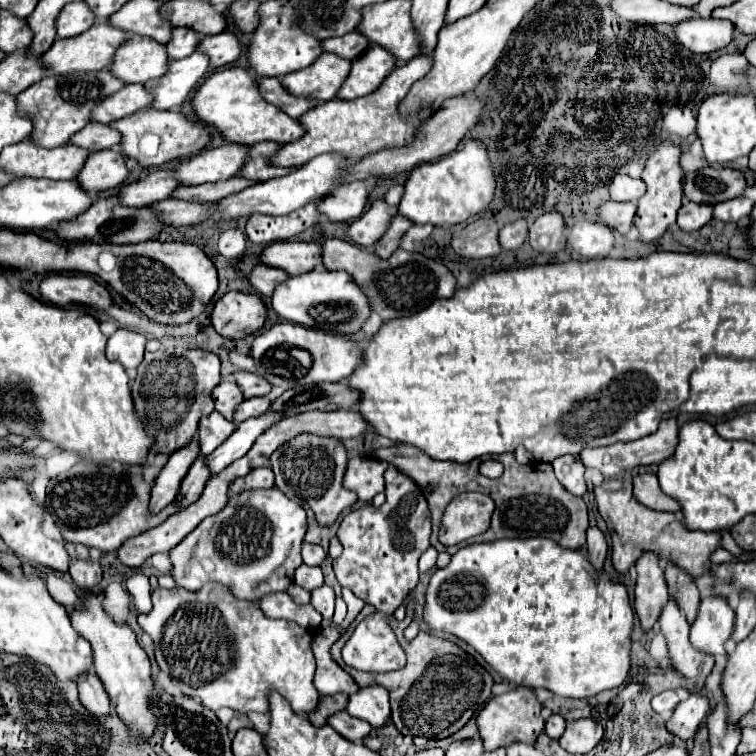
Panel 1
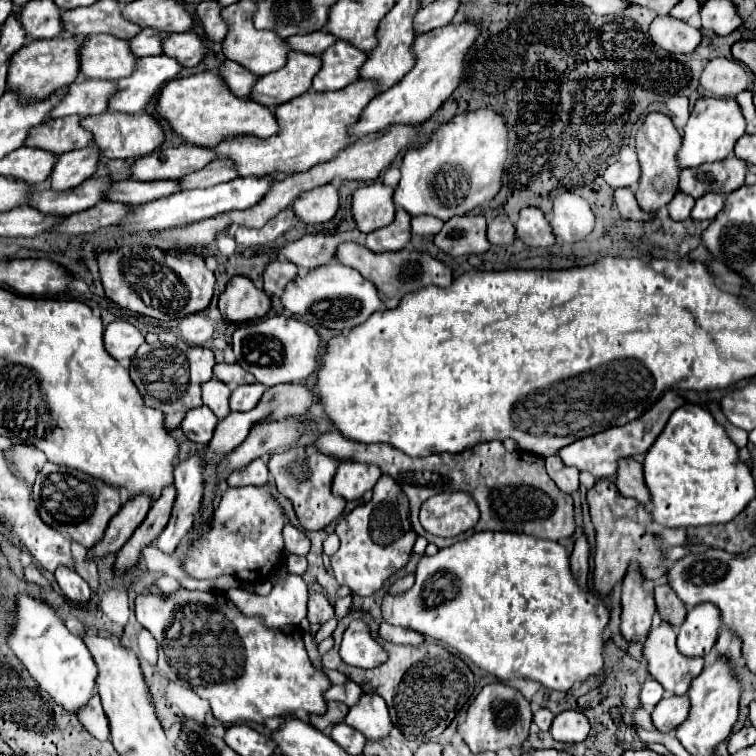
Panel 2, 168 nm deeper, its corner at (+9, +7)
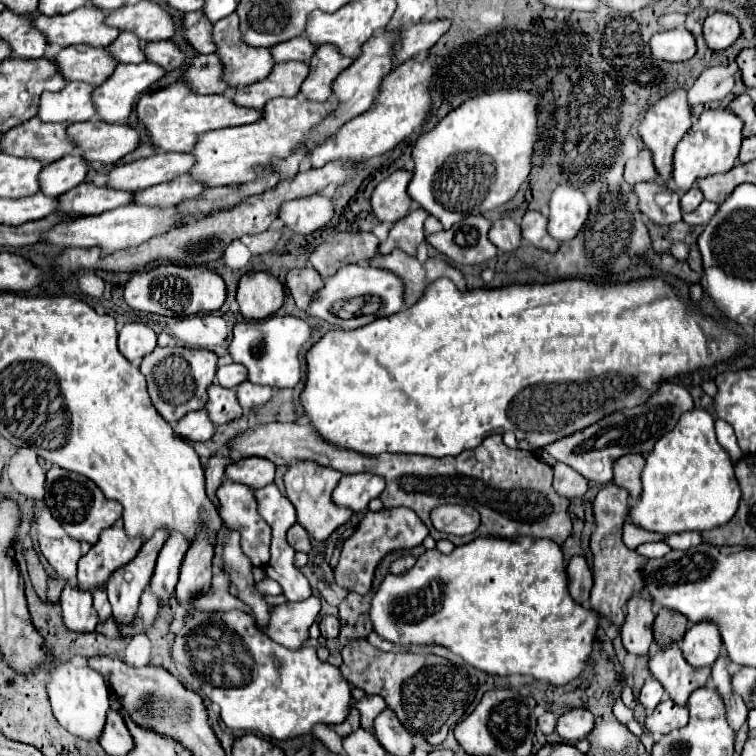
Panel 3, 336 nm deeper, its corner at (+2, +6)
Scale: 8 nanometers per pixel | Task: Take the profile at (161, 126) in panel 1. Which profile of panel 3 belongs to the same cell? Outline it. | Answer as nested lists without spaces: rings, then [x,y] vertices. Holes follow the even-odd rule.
[[[100,119],[72,123],[66,129],[68,139],[80,149],[88,163],[112,165],[138,147],[138,133],[124,123],[106,123]]]

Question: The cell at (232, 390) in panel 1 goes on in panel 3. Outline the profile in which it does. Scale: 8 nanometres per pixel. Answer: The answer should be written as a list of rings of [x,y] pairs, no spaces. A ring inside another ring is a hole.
[[[220,385],[208,387],[208,401],[204,409],[208,411],[208,417],[214,425],[224,425],[242,417],[242,407],[236,399],[236,391],[224,389]]]

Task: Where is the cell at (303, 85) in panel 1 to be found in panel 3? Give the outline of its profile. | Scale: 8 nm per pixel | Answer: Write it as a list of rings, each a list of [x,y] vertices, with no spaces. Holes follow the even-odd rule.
[[[300,61],[276,63],[272,73],[266,79],[236,89],[234,103],[240,107],[262,111],[270,99],[296,97],[306,75],[308,75],[306,63],[300,63]]]

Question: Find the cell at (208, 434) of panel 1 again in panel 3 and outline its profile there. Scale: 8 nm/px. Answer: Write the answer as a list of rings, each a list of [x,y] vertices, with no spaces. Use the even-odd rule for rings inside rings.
[[[204,409],[200,411],[190,411],[180,419],[180,423],[174,425],[174,433],[186,441],[208,441],[212,439],[216,427],[208,419],[208,413]]]

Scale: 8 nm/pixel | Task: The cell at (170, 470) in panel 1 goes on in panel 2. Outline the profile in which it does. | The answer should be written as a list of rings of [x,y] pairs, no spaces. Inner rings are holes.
[[[147,494],[129,498],[127,504],[123,504],[123,508],[119,510],[119,514],[113,516],[113,520],[109,522],[109,528],[107,528],[103,540],[97,546],[93,546],[93,550],[89,550],[89,558],[105,556],[109,552],[119,552],[123,548],[123,544],[131,538],[135,528],[145,520],[145,516],[151,508],[151,502],[153,502],[153,498]]]

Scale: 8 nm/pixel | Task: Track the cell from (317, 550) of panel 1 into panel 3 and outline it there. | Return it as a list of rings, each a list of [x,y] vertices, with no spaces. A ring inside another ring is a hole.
[[[294,523],[294,525],[288,529],[286,541],[288,541],[290,547],[294,547],[296,551],[304,551],[304,553],[310,551],[310,535],[308,535],[306,529],[304,529],[302,525],[298,525],[298,523]]]

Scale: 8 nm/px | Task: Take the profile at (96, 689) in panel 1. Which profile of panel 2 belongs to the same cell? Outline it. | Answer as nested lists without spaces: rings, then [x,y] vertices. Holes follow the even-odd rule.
[[[97,694],[85,704],[85,708],[77,710],[77,718],[79,718],[79,722],[97,740],[107,740],[109,738],[109,722],[107,722],[107,716],[105,716],[105,712],[101,708],[101,702],[99,702],[99,696]]]

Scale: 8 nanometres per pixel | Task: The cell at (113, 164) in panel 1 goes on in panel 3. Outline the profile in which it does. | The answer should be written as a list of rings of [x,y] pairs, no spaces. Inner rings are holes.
[[[78,153],[62,157],[52,165],[46,165],[40,173],[40,191],[44,191],[44,195],[58,197],[82,183],[86,173],[88,163]]]

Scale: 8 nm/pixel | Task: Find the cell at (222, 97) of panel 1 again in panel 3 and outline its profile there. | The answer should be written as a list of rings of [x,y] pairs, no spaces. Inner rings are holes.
[[[182,81],[140,95],[140,101],[136,103],[136,115],[138,121],[146,127],[152,145],[166,153],[190,153],[200,133],[254,123],[256,119],[262,117],[260,111],[238,107],[232,99],[224,95],[196,95],[190,91],[188,85],[184,87]]]

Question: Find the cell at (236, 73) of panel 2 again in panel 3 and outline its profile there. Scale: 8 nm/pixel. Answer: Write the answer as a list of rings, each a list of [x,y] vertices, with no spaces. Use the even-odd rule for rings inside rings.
[[[216,53],[192,57],[184,73],[184,81],[198,95],[222,93],[228,89],[228,85],[222,79],[222,63]]]

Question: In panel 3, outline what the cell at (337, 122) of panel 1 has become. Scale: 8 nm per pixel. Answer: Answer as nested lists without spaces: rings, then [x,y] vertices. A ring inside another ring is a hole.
[[[304,95],[296,97],[278,97],[266,103],[262,109],[264,119],[258,119],[252,125],[240,125],[230,129],[218,129],[200,135],[196,139],[196,147],[192,151],[196,163],[188,175],[200,181],[204,187],[220,187],[228,183],[246,183],[256,179],[254,167],[266,167],[274,157],[288,157],[300,143],[306,141],[308,131],[324,119],[336,107],[336,99],[328,99],[324,103],[316,103],[306,99]]]

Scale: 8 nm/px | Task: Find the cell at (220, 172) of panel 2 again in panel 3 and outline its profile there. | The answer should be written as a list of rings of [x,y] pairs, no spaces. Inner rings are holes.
[[[180,175],[168,183],[160,183],[144,191],[138,191],[136,203],[142,203],[146,207],[168,207],[168,205],[180,203],[180,199],[184,201],[190,197],[198,197],[200,191],[204,189],[206,189],[204,185],[196,183],[188,175]]]

